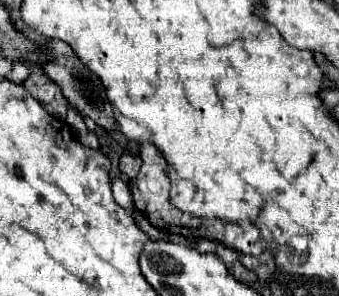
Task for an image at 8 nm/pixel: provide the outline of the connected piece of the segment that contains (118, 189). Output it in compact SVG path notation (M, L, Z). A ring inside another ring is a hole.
M114 179L112 181L112 193L114 193L114 199L120 207L124 209L132 209L132 195L130 195L130 189L128 189L128 183L126 181L120 181L120 179Z

